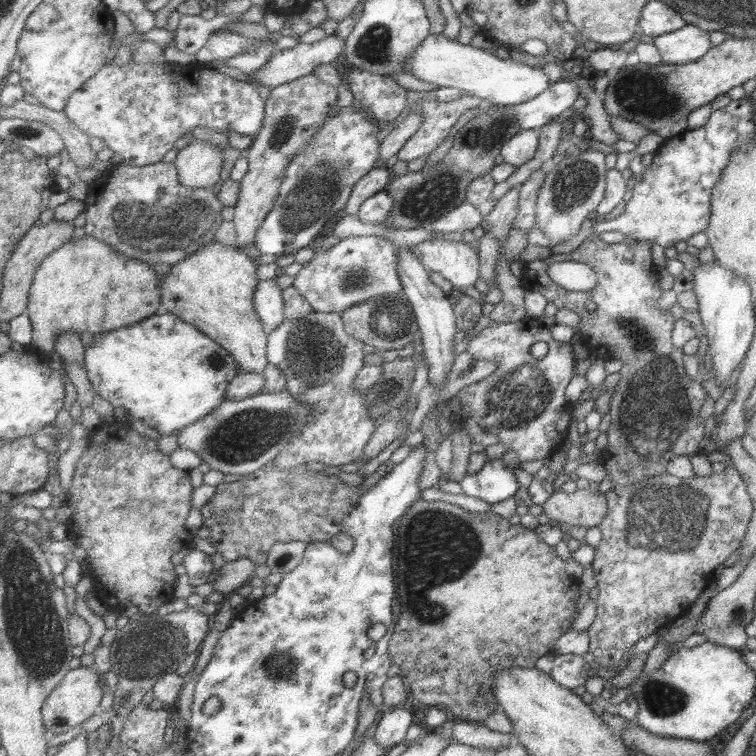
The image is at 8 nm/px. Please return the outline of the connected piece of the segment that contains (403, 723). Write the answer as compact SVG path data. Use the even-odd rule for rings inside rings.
M407 705L388 708L378 718L375 738L380 751L385 752L395 744L406 743L405 735L411 726L411 712Z

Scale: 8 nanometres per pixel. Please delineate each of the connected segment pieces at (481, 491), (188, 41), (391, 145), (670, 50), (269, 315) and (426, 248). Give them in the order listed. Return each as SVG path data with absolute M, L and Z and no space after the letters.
M501 459L487 460L479 472L466 474L458 483L463 494L475 496L489 504L512 497L519 488L513 469L503 465Z
M217 14L212 19L203 19L200 15L182 15L176 31L175 45L181 55L196 55L205 47L207 40L225 24L237 22L231 16Z
M410 111L398 126L386 135L379 146L379 164L383 164L387 158L403 151L405 141L419 128L421 113Z
M685 23L674 32L653 38L653 45L662 62L682 65L697 60L712 48L709 35L710 32Z
M275 279L260 280L256 290L256 310L269 333L287 320L285 309L284 289Z
M431 238L414 242L410 248L429 272L441 274L452 289L473 286L479 276L478 254L463 240Z

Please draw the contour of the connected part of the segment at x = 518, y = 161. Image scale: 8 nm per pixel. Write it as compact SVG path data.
M519 130L501 146L500 155L503 163L517 167L532 158L537 146L539 146L538 130Z

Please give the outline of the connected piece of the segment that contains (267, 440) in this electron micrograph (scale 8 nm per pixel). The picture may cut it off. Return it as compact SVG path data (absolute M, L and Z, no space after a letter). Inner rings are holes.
M290 391L263 394L243 400L226 400L205 419L177 434L181 449L189 449L207 465L223 474L249 475L277 458L303 429L316 420L316 410L300 402Z

